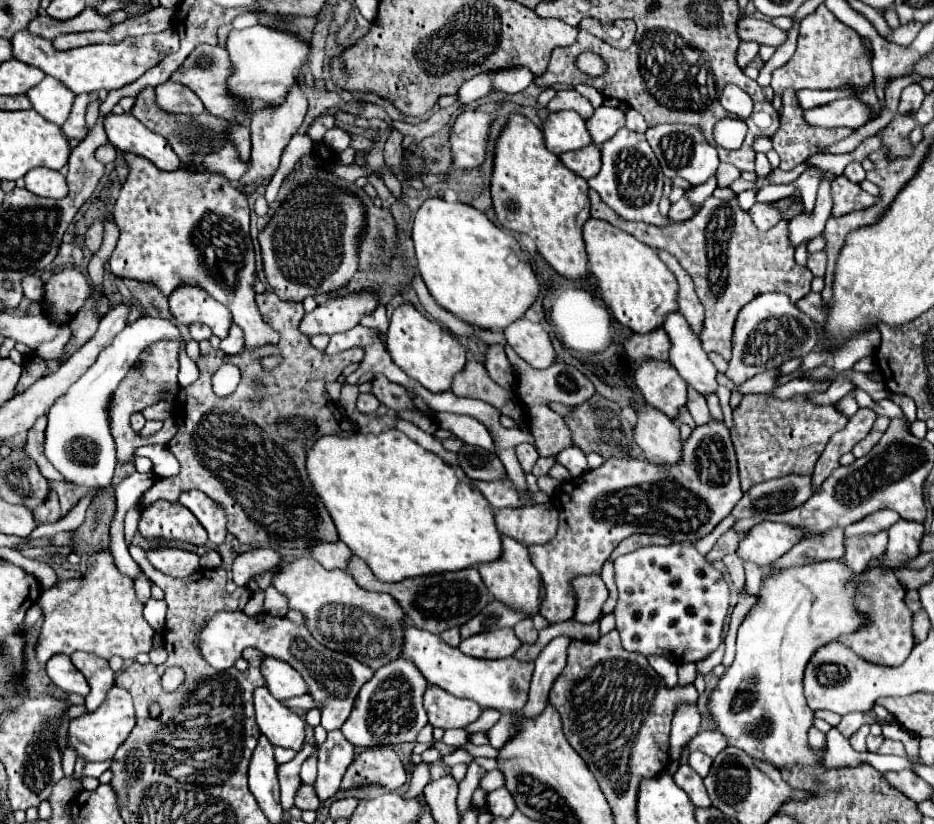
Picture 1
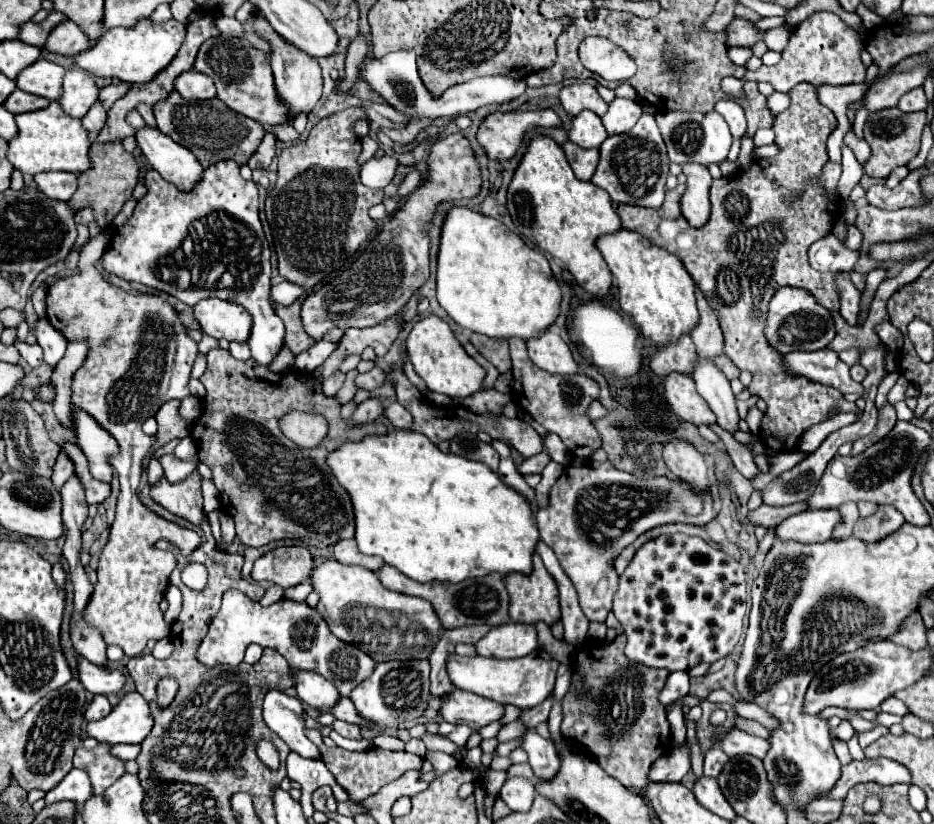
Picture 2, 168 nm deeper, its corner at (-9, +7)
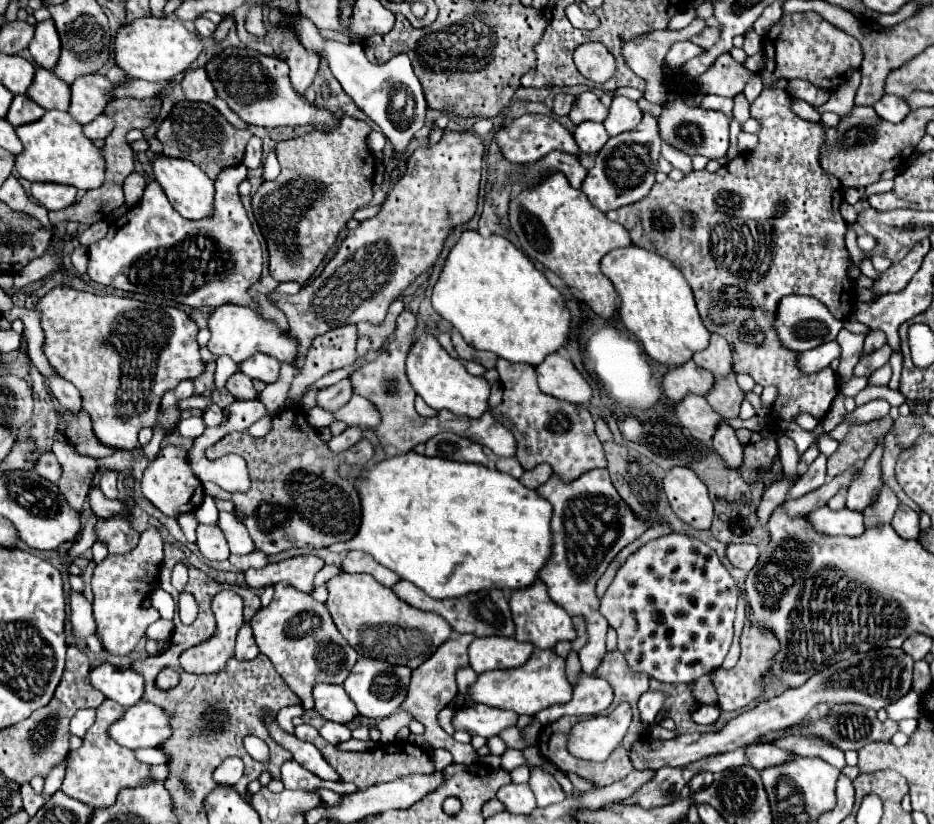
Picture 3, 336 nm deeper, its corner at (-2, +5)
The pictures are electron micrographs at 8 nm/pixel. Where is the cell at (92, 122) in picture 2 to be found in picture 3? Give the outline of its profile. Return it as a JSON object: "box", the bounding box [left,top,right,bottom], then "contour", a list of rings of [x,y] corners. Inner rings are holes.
{"box":[84,114,114,140],"contour":[[[100,114],[98,118],[94,118],[84,126],[84,136],[90,140],[102,140],[112,128],[114,128],[114,122],[106,114]]]}

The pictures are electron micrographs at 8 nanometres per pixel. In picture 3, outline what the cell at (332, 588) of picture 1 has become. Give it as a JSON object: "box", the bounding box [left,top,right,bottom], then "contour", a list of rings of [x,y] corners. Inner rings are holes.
{"box":[326,572,452,668],"contour":[[[338,572],[326,582],[326,586],[326,608],[336,628],[348,640],[348,644],[364,658],[418,668],[436,652],[442,642],[452,636],[452,628],[442,616],[412,608],[404,600],[396,598],[390,588],[380,586],[380,582],[376,582],[368,574]]]}

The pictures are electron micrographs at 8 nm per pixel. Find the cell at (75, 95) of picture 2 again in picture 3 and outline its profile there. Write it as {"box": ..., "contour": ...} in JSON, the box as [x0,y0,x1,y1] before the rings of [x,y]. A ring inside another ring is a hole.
{"box":[68,74,116,124],"contour":[[[88,74],[76,78],[70,84],[72,100],[70,100],[68,114],[80,124],[92,122],[92,118],[104,112],[104,106],[110,102],[110,90],[114,86],[116,84],[110,84],[100,74]]]}

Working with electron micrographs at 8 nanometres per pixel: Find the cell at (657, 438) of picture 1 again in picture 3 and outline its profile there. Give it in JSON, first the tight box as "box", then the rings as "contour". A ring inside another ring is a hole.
{"box":[664,466,712,530],"contour":[[[674,466],[664,476],[664,492],[676,516],[698,530],[712,524],[712,502],[708,488],[688,466]]]}

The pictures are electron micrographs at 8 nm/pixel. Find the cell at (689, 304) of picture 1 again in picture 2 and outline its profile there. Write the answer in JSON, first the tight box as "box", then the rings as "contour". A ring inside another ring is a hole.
{"box":[691,292,723,358],"contour":[[[697,292],[697,308],[699,308],[701,320],[695,332],[691,332],[691,340],[695,342],[701,358],[715,358],[723,354],[723,332],[719,328],[717,316],[713,314],[711,306],[699,292]]]}

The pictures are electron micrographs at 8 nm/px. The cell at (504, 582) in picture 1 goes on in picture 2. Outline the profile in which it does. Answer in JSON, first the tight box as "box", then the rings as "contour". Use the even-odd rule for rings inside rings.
{"box":[505,554,561,626],"contour":[[[537,554],[533,556],[533,572],[529,576],[525,576],[525,574],[507,574],[505,582],[507,582],[509,596],[511,596],[509,614],[511,614],[513,622],[517,622],[517,624],[545,622],[547,626],[553,626],[555,622],[561,620],[557,584],[551,578],[551,574],[545,570],[545,566],[543,566],[543,562],[541,562],[541,558]]]}

